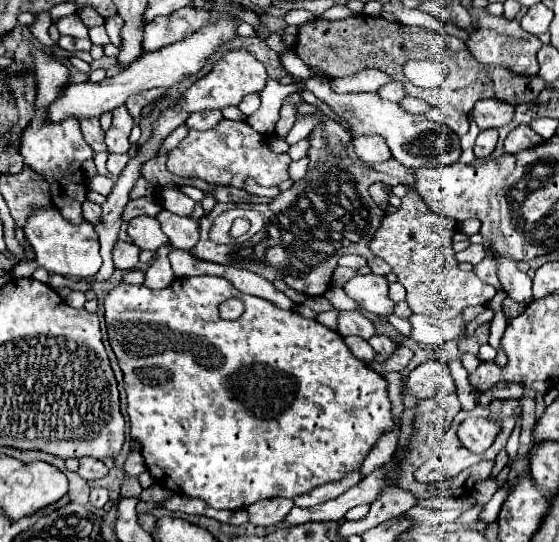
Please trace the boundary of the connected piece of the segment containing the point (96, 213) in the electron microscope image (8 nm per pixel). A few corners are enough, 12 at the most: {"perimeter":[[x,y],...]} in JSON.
{"perimeter":[[83,202],[83,218],[91,224],[101,222],[101,208]]}

